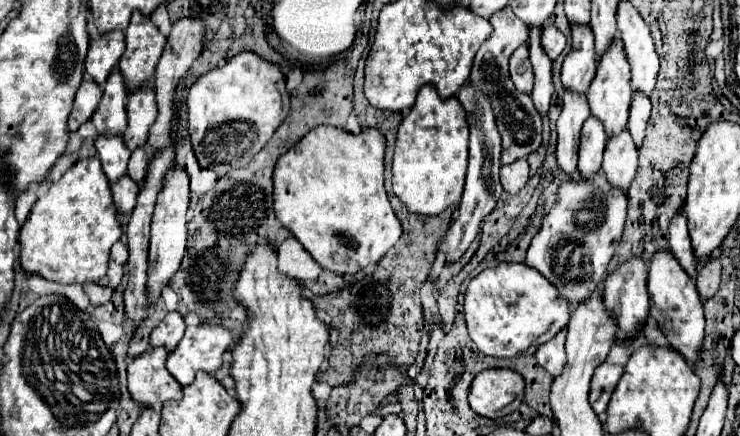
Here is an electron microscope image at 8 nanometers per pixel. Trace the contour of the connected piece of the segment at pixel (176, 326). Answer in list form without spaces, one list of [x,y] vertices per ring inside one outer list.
[[[172,311],[172,313],[168,313],[168,315],[164,317],[164,321],[152,331],[152,335],[150,335],[150,345],[152,345],[152,347],[166,347],[168,351],[172,351],[172,349],[178,345],[178,341],[182,339],[184,329],[186,329],[186,325],[184,325],[182,315],[180,315],[178,311]]]

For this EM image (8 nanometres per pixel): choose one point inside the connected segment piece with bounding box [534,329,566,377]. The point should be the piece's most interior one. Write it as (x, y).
(551, 355)

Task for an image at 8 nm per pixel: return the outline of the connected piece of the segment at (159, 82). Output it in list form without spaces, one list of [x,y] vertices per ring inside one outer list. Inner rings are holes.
[[[180,17],[170,35],[168,35],[168,43],[164,47],[164,53],[162,53],[162,59],[156,67],[156,101],[158,101],[158,119],[156,123],[152,125],[152,131],[150,131],[150,137],[148,137],[148,151],[150,155],[156,153],[158,149],[166,147],[170,143],[170,119],[172,119],[172,103],[174,103],[174,91],[180,83],[182,77],[186,77],[186,71],[190,69],[192,61],[200,55],[202,47],[204,47],[204,31],[206,31],[206,25],[200,17]]]

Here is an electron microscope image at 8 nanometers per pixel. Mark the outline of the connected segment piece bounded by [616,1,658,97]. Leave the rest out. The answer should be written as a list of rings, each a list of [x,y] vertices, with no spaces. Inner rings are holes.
[[[620,1],[616,19],[618,19],[624,53],[630,63],[632,91],[650,97],[658,75],[658,55],[654,51],[650,29],[642,21],[640,13],[628,1]]]

